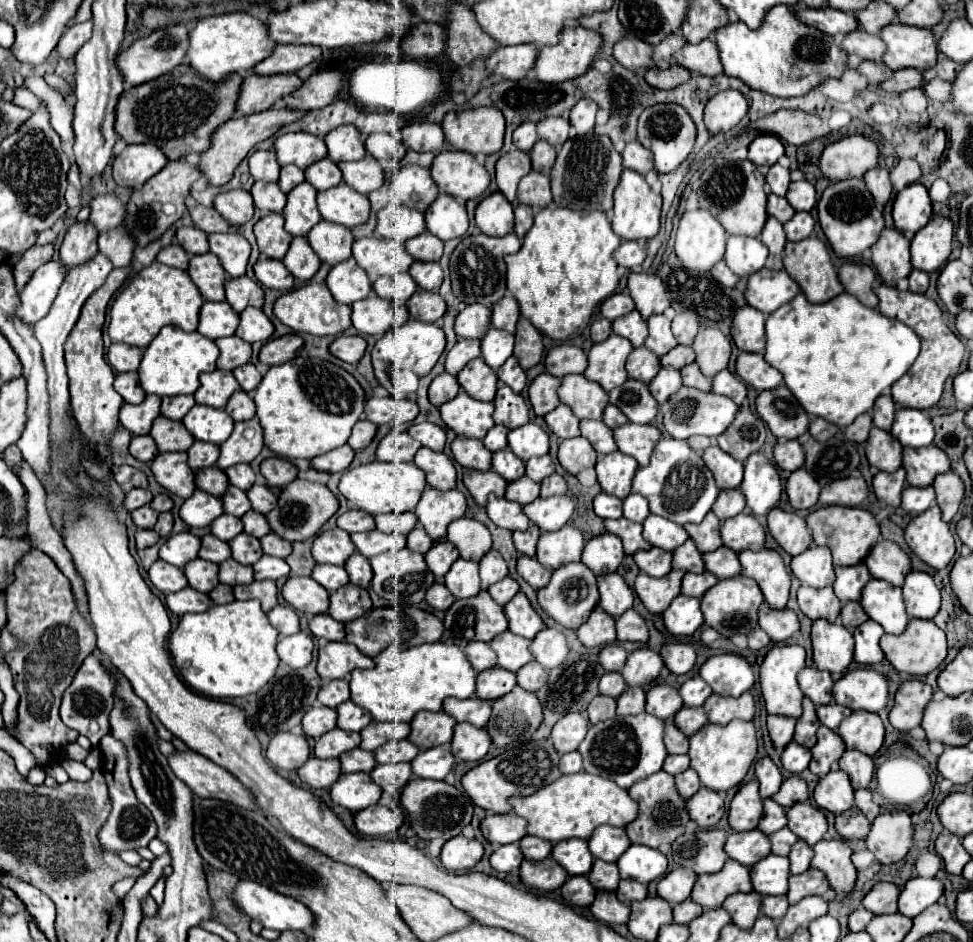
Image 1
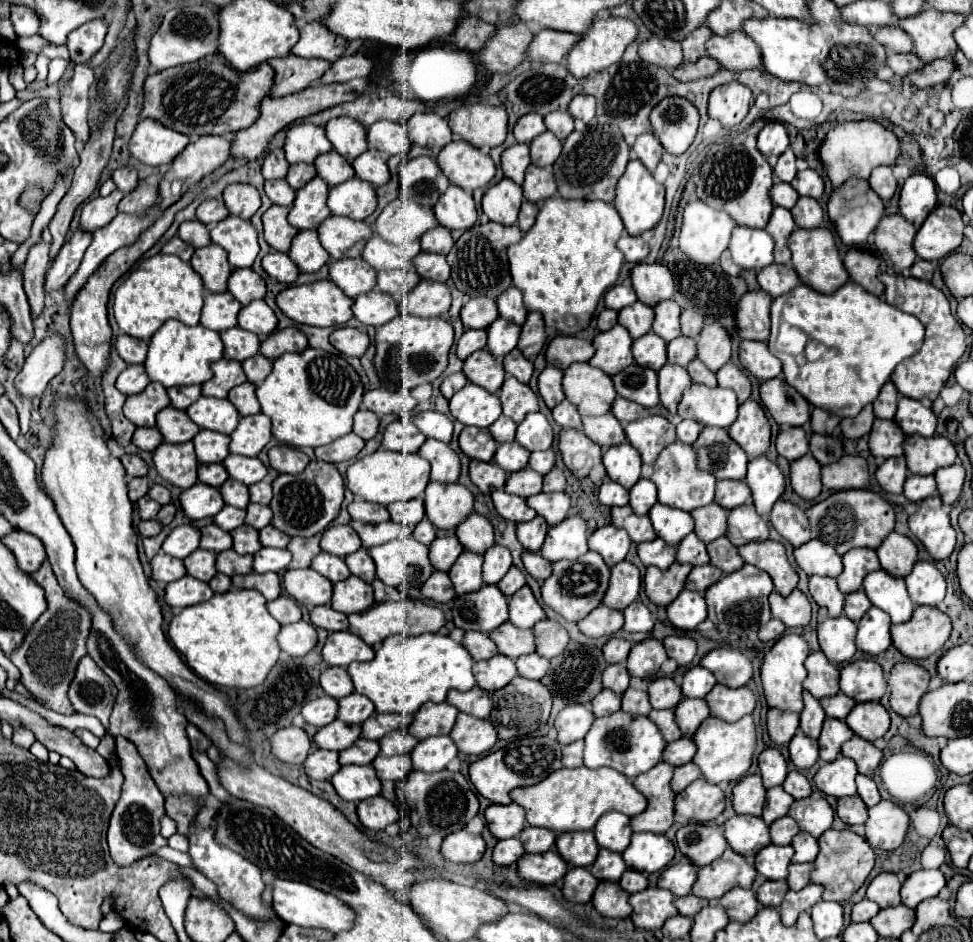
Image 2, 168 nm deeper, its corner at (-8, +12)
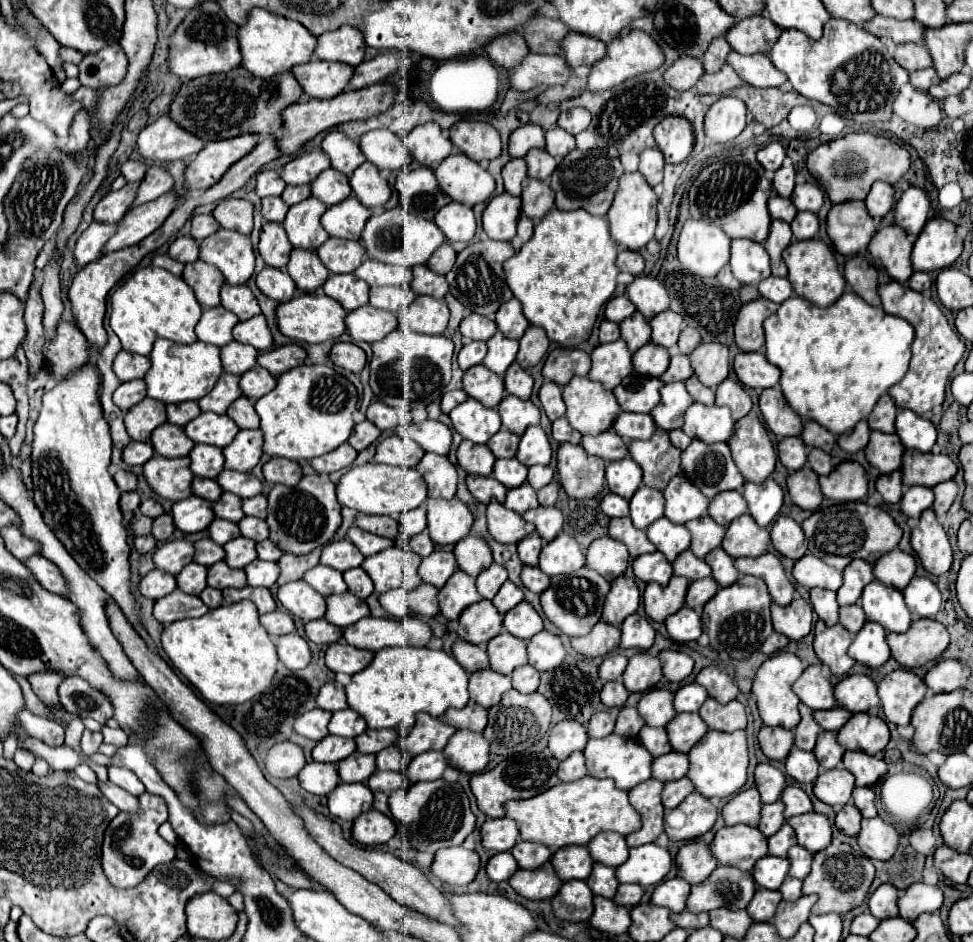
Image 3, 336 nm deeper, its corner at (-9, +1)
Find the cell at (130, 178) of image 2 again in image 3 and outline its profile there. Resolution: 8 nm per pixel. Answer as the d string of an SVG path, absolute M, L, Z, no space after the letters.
M127 161L127 163L121 167L121 175L125 177L127 183L137 183L137 181L141 181L141 179L145 177L145 171L147 171L147 167L145 167L145 163L141 163L141 161Z

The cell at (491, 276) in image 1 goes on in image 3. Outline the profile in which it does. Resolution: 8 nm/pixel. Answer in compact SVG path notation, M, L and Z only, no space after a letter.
M487 239L487 241L467 245L461 253L457 253L457 261L455 261L453 269L445 275L451 295L459 303L463 303L467 309L471 309L473 313L493 317L497 313L497 309L501 307L501 303L505 303L507 299L513 297L513 293L505 281L505 273L503 273L503 263L513 255L515 255L515 249L511 247L509 241Z

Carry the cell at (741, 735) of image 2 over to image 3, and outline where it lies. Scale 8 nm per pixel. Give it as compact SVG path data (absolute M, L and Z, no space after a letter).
M707 731L707 735L687 753L691 767L687 777L695 783L695 791L703 797L729 797L739 793L739 789L747 781L747 765L749 765L749 751L747 751L747 733L723 733L723 731Z

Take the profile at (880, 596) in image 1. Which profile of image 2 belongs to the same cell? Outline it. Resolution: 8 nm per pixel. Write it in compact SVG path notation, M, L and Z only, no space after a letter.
M884 570L870 572L870 576L866 576L864 580L864 592L876 608L888 612L894 624L910 620L914 604L906 592L906 584L902 578L894 578Z

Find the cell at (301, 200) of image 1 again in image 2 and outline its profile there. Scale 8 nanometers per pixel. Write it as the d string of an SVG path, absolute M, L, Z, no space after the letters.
M318 176L312 178L304 188L296 192L296 200L290 208L288 222L296 230L316 230L330 216L326 198L328 198L326 182Z

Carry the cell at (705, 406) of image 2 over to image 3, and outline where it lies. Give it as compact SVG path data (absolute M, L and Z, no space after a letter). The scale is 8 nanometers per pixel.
M693 403L685 413L683 431L693 439L701 439L705 443L727 441L733 435L735 421L731 419L731 411L727 407Z

